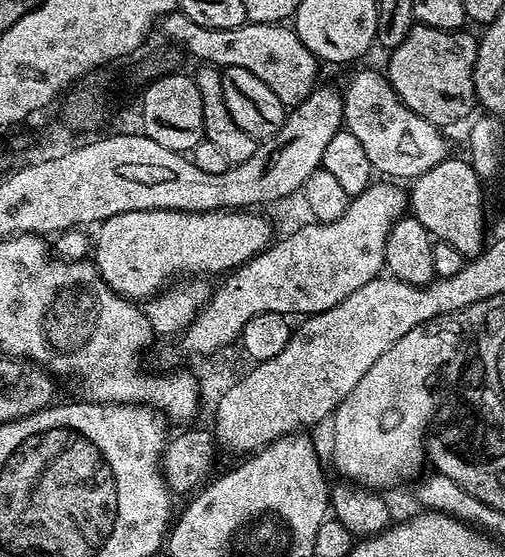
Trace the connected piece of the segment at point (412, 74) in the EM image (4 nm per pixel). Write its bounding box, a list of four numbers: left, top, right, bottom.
[385,24,478,127]

